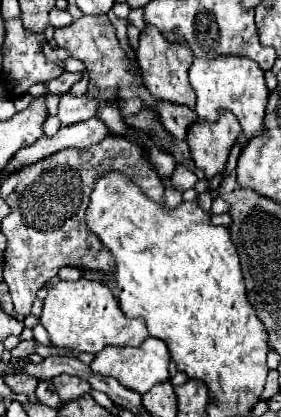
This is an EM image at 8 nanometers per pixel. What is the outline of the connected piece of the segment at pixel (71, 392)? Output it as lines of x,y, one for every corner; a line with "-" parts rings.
58,375
52,379
58,395
62,401
72,401
76,397
82,397
90,391
90,385
80,379
80,377
74,377
74,375

